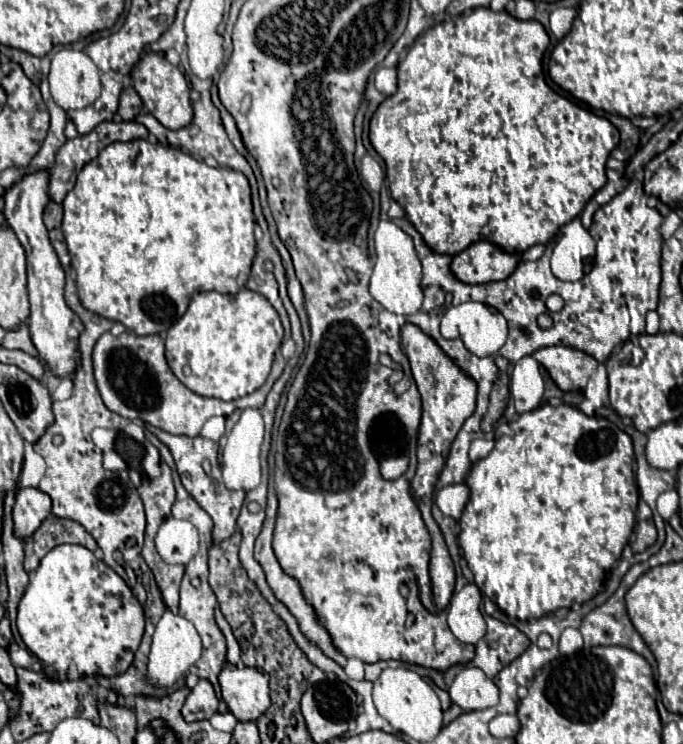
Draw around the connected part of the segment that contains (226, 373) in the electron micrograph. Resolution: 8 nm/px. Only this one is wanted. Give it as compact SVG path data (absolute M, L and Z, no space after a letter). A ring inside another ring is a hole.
M239 290L239 294L221 294L221 292L201 292L195 294L185 316L173 324L165 338L165 358L171 372L195 394L207 398L221 398L221 400L237 400L265 384L269 376L275 352L283 340L283 326L279 314L269 304L265 296L253 290ZM183 366L191 368L191 374L183 374Z

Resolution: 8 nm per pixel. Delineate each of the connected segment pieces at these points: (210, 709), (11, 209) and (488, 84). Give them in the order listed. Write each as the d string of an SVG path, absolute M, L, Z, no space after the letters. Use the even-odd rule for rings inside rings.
M199 680L199 684L189 692L181 714L187 722L209 720L213 714L217 714L217 704L219 700L213 692L213 686L207 680Z
M33 170L23 174L11 188L5 190L5 226L15 232L21 246L27 254L27 278L29 278L29 304L31 304L31 316L29 316L29 332L35 348L39 350L39 356L43 362L49 364L49 368L61 376L71 378L75 366L79 364L79 352L77 352L77 338L83 330L81 320L77 314L65 304L63 300L63 286L65 286L65 274L61 268L61 262L51 246L49 232L43 224L43 208L49 202L47 198L47 182L49 172L47 170Z
M475 8L469 16L457 16L455 20L445 20L427 32L423 32L413 46L409 48L407 56L399 62L399 86L397 92L387 96L375 110L371 124L369 124L369 140L377 154L385 160L387 166L387 184L391 190L393 200L405 210L407 220L417 228L423 236L425 244L437 254L455 256L463 252L469 244L487 240L509 254L523 254L527 248L535 244L547 244L557 230L577 218L585 204L591 200L595 192L599 192L605 182L605 162L611 150L619 142L617 128L605 120L595 116L589 110L569 102L555 90L551 90L545 82L541 58L549 46L549 36L545 28L537 20L517 20L507 12L493 12L489 8Z

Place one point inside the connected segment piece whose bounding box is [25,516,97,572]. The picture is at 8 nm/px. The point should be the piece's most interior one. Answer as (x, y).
(54, 531)

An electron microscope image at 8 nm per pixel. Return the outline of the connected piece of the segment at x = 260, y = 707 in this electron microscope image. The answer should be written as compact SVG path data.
M225 666L219 674L221 696L241 722L257 720L269 706L269 674L249 666Z

